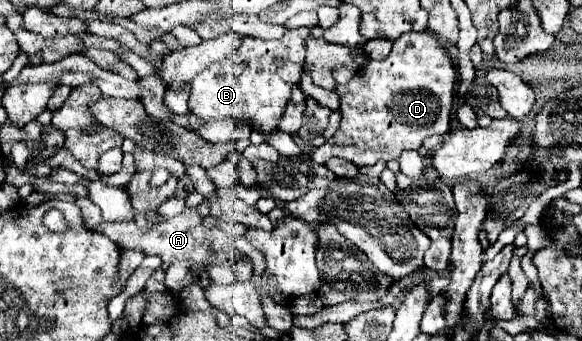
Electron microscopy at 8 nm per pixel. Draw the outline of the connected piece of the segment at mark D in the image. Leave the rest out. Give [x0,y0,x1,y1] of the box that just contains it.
[310,31,456,167]

